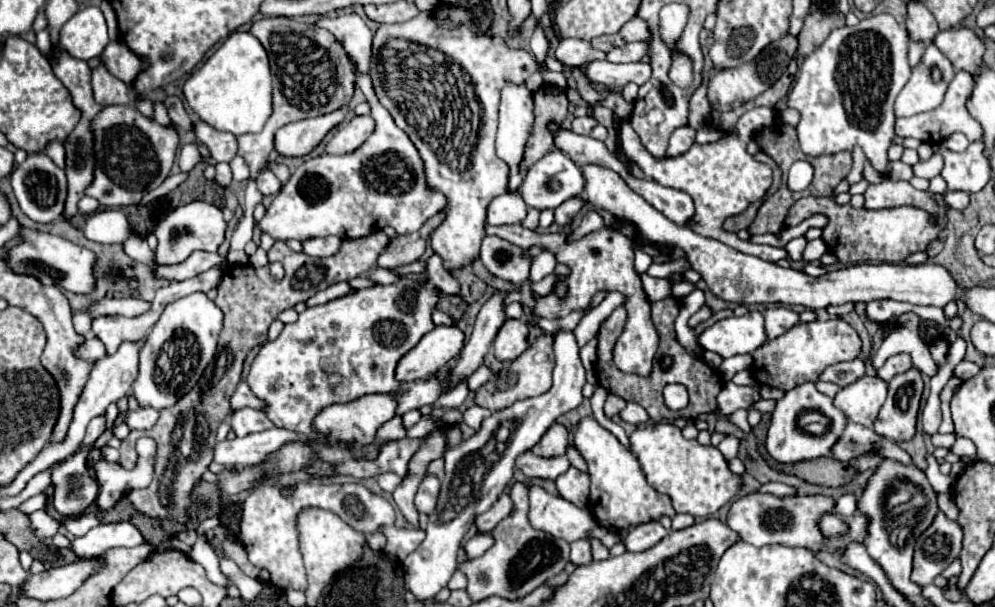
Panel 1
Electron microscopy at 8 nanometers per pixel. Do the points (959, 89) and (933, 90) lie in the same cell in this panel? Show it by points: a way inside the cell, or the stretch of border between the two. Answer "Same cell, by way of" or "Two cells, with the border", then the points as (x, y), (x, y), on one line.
Two cells, with the border (897, 117), (913, 116), (914, 114), (921, 114), (938, 108), (943, 102), (943, 97), (946, 95), (950, 82), (954, 79), (955, 71)

